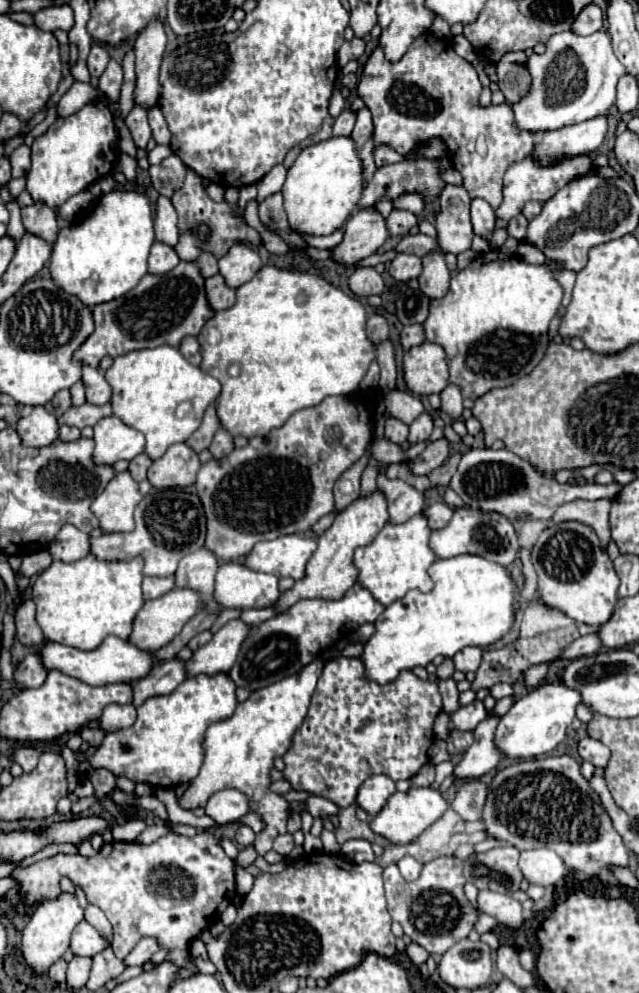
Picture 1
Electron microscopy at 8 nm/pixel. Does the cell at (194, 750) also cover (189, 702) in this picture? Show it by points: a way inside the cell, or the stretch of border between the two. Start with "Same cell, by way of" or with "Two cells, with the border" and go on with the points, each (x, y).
Same cell, by way of (186, 747), (194, 729)

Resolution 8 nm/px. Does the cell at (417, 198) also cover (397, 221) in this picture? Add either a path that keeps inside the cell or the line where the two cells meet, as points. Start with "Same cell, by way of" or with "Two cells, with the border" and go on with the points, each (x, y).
Two cells, with the border (393, 208), (410, 211), (410, 213), (413, 213), (415, 216), (420, 217)

